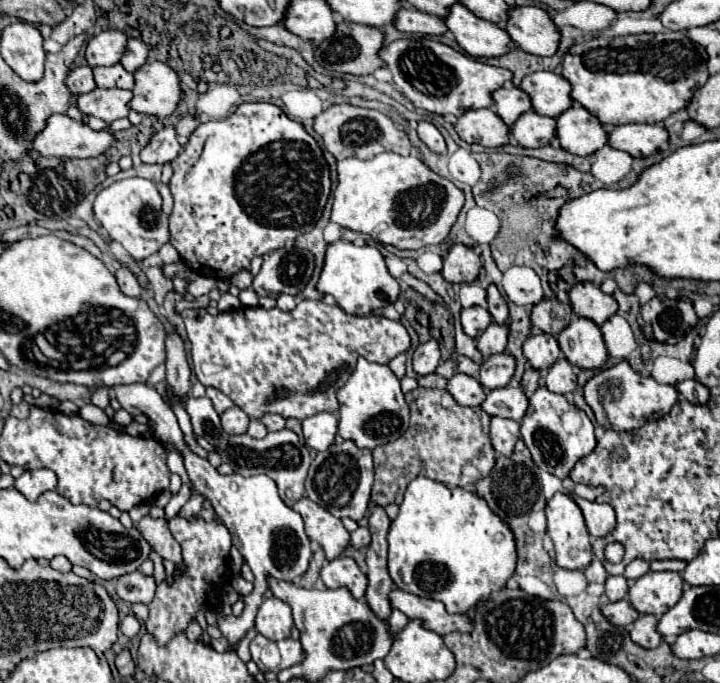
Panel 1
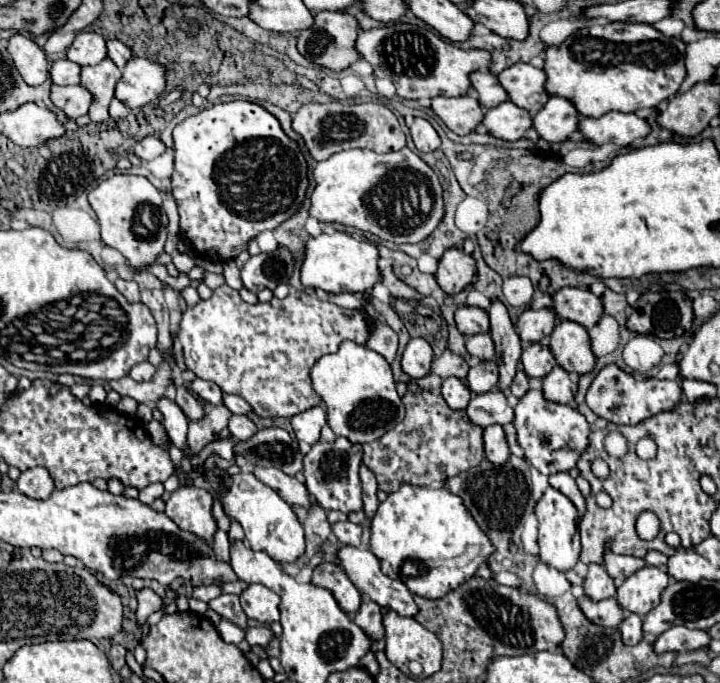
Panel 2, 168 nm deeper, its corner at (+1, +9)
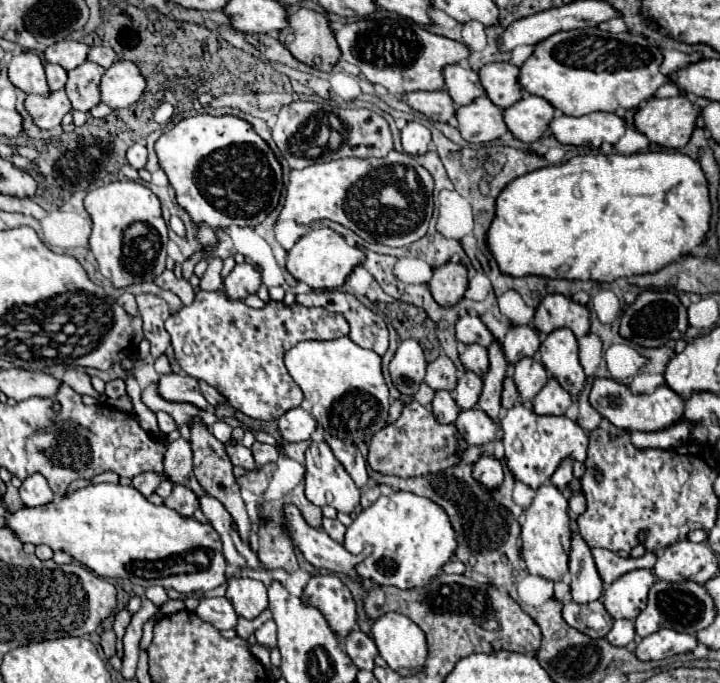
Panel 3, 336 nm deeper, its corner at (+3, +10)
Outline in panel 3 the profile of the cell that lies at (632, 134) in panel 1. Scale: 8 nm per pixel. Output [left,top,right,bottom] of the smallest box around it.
[551,113,625,147]

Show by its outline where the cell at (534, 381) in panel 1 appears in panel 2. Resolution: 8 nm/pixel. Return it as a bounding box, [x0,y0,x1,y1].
[509,370,529,398]

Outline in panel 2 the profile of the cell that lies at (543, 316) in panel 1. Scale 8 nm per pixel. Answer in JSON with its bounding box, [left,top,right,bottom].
[515,308,555,342]

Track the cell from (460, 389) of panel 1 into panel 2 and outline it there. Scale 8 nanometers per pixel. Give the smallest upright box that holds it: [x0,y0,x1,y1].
[441,378,471,410]

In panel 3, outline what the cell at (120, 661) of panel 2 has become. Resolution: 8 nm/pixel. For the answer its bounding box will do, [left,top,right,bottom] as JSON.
[101,631,115,657]

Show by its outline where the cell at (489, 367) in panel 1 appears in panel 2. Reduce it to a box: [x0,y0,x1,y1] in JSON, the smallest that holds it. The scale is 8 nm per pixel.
[466,357,499,394]

